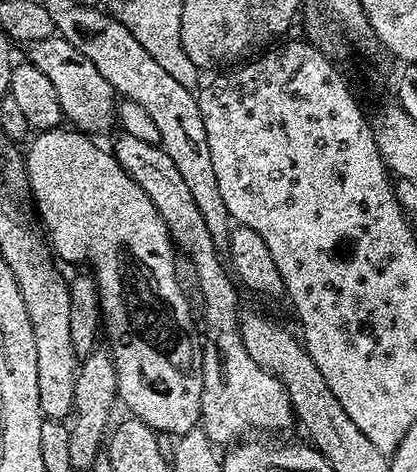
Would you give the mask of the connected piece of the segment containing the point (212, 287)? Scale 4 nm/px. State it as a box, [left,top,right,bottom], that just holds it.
[113,133,293,444]

